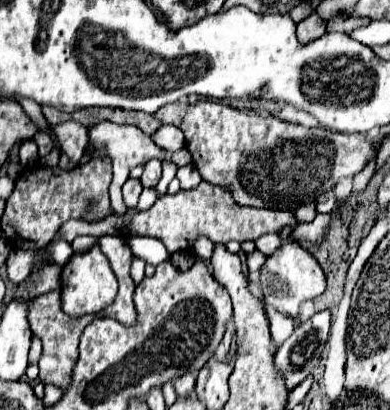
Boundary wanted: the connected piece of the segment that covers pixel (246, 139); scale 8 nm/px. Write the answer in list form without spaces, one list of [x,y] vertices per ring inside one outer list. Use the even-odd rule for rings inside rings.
[[[177,101],[153,115],[109,107],[81,109],[75,113],[63,113],[55,107],[41,107],[41,111],[51,125],[73,119],[89,129],[99,121],[113,121],[119,125],[135,125],[147,135],[153,135],[161,123],[171,123],[185,133],[185,147],[201,179],[231,189],[235,203],[245,207],[297,209],[299,205],[313,203],[321,193],[333,189],[339,179],[359,173],[373,155],[371,141],[363,139],[359,133],[341,135],[323,127],[289,125],[271,115],[247,115],[215,101],[199,101],[197,105]]]

